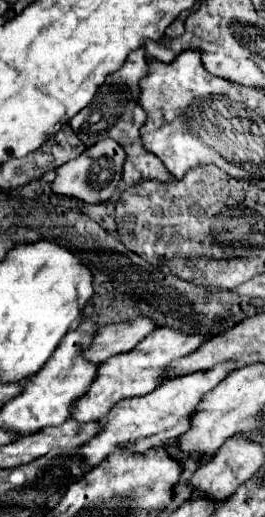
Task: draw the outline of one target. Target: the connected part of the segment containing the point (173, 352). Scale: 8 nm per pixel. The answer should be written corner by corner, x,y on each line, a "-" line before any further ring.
157,328
151,332
141,344
137,344
131,352
123,352
119,356
113,356
111,360
105,360
99,366
99,374
93,380
91,388
87,394
77,400
75,410
71,410
71,416
79,422
89,422
89,420
101,420
107,416
107,412
117,404
121,398
131,398
131,396
143,396
155,390
163,382
165,368
177,360
183,358
191,352
195,352
211,334
193,334
193,332
183,332
179,328

